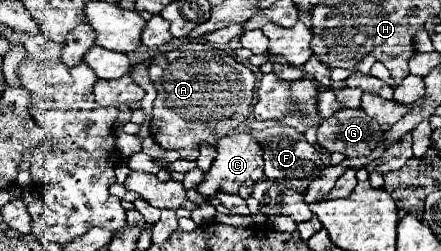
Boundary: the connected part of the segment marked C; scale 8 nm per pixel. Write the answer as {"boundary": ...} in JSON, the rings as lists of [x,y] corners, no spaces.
{"boundary":[[[249,132],[241,134],[229,134],[217,140],[217,158],[213,160],[209,172],[205,172],[203,182],[197,186],[197,192],[203,196],[215,196],[219,192],[225,194],[237,194],[241,186],[253,186],[263,178],[263,158],[261,158],[261,146],[249,136]]]}

